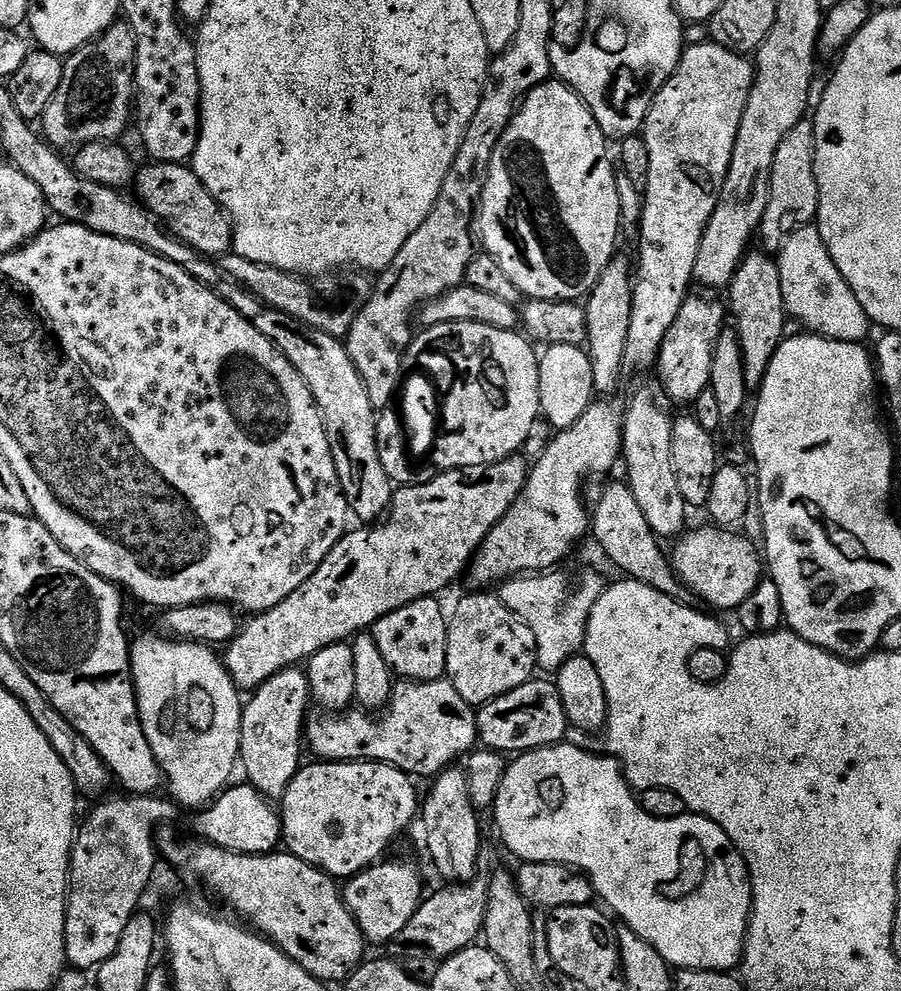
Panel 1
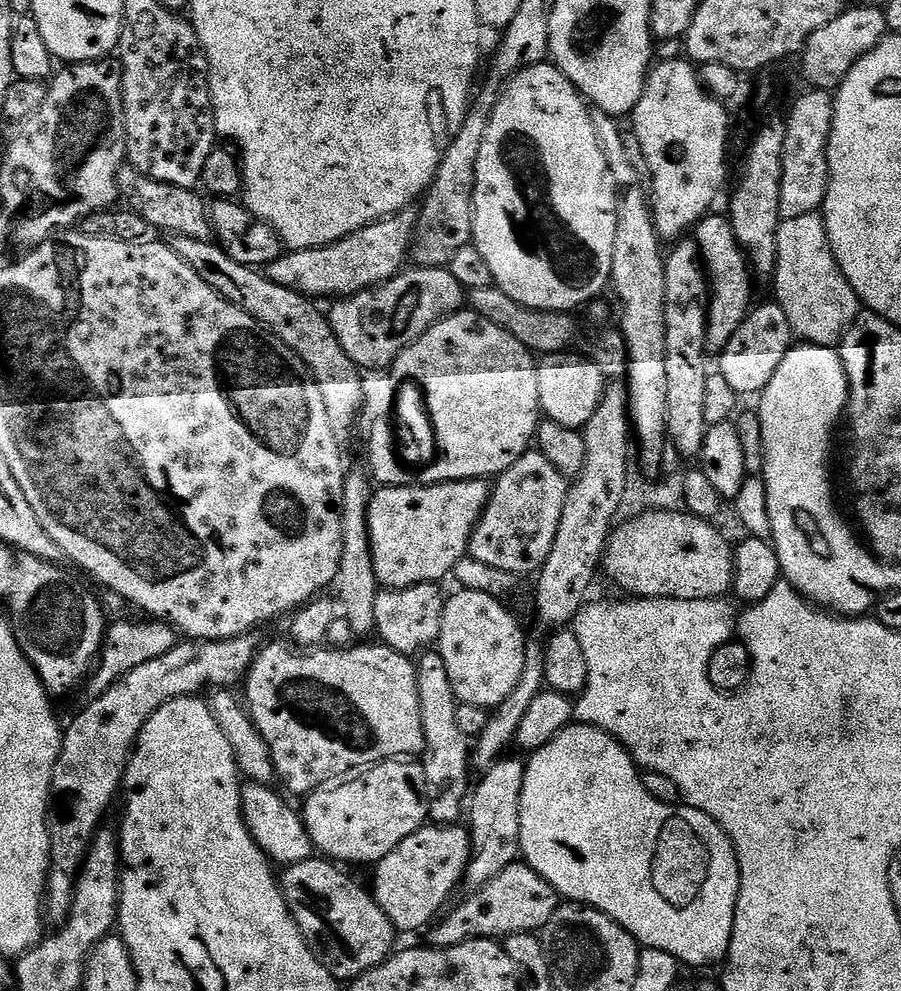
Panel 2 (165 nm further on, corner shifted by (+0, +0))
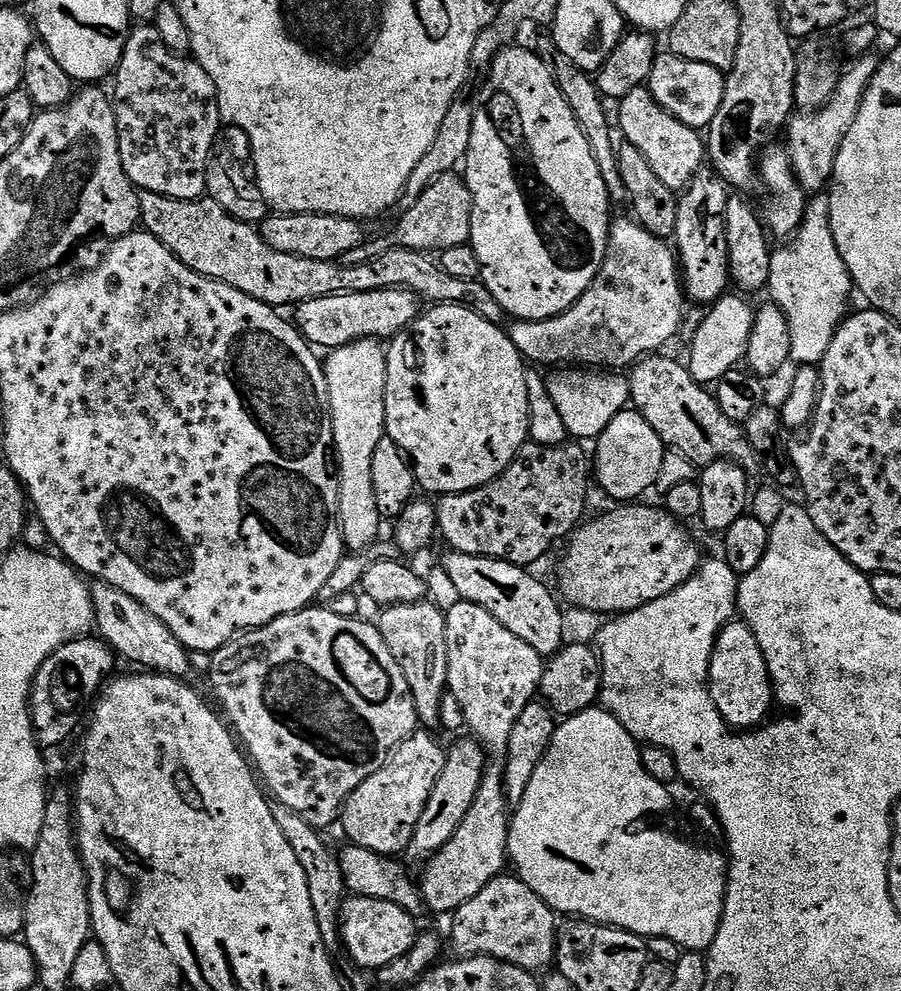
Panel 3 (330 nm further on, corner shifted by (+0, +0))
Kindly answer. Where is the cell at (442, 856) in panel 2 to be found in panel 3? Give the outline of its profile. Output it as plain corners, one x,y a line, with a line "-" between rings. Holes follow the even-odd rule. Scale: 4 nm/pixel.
456,602
452,609
447,609
448,692
457,698
458,706
464,711
467,731
484,745
488,765
482,786
475,795
474,806
470,806
462,826
458,826
454,838
423,865
424,881
420,880
418,887
433,913
455,913
463,904
470,902
482,886
501,875
509,863
510,805
504,794
504,774
510,730
514,730
514,722
522,714
520,643
522,638
518,638
518,634
510,634
510,630
482,606

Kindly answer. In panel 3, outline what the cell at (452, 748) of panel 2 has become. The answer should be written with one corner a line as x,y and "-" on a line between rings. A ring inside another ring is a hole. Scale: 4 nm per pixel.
421,602
419,604
394,604
383,609
378,619
378,627
386,646
394,654
398,666
402,666
402,674
406,674
406,682
410,682
410,694
414,698
417,721
425,729
436,730
441,727
440,711
443,698
448,692
448,647
446,646
446,612
436,604

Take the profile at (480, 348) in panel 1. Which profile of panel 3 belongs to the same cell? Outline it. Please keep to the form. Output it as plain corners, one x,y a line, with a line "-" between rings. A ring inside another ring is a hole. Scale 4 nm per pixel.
437,303
429,308
429,312
428,309
421,311
420,315
415,317
404,331
391,337
390,343
387,345
388,377
386,378
384,431
387,439
393,440
405,456
416,456
416,465
412,467
412,471
415,472
416,483
421,489
425,488
428,492
440,492
439,494
469,492
475,488
481,488
482,485
501,476
512,465
521,448
529,443
528,388
530,378
524,373
524,367
526,367
524,357
521,356
520,351
516,349
514,342
501,325
492,324
464,304

